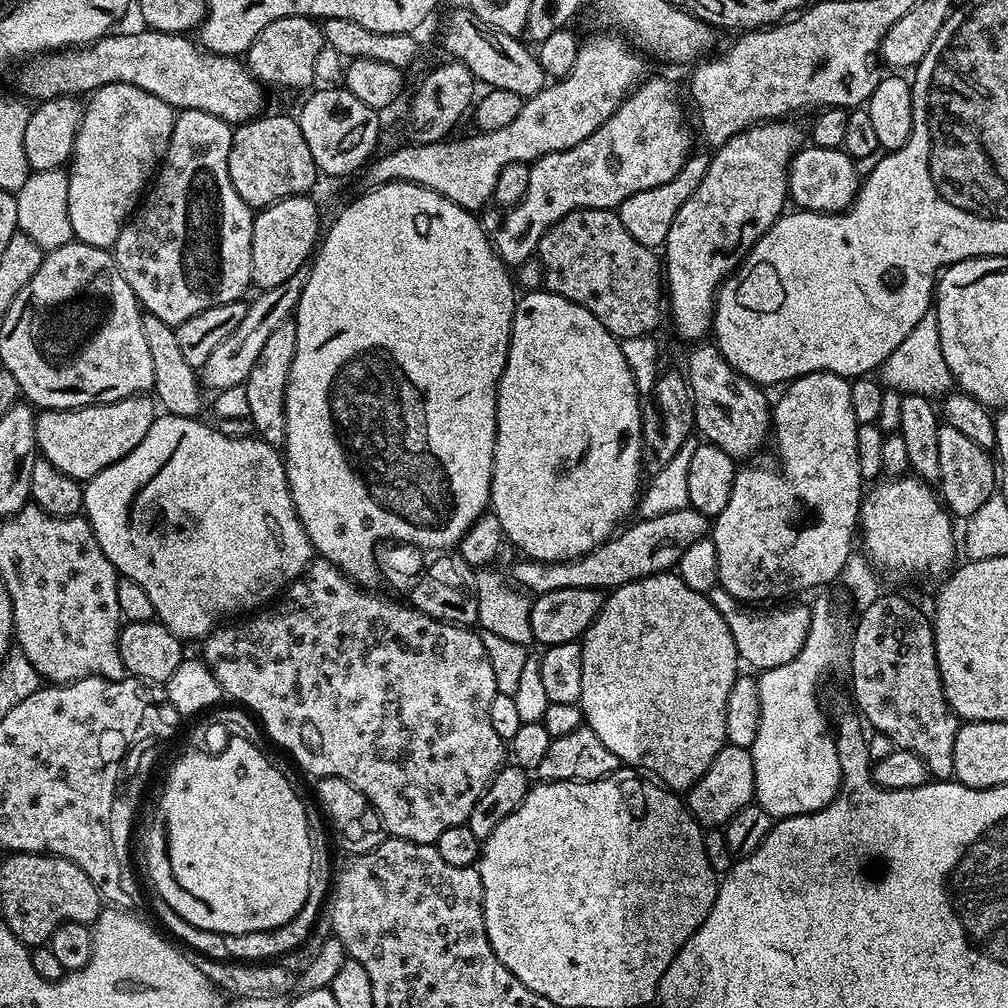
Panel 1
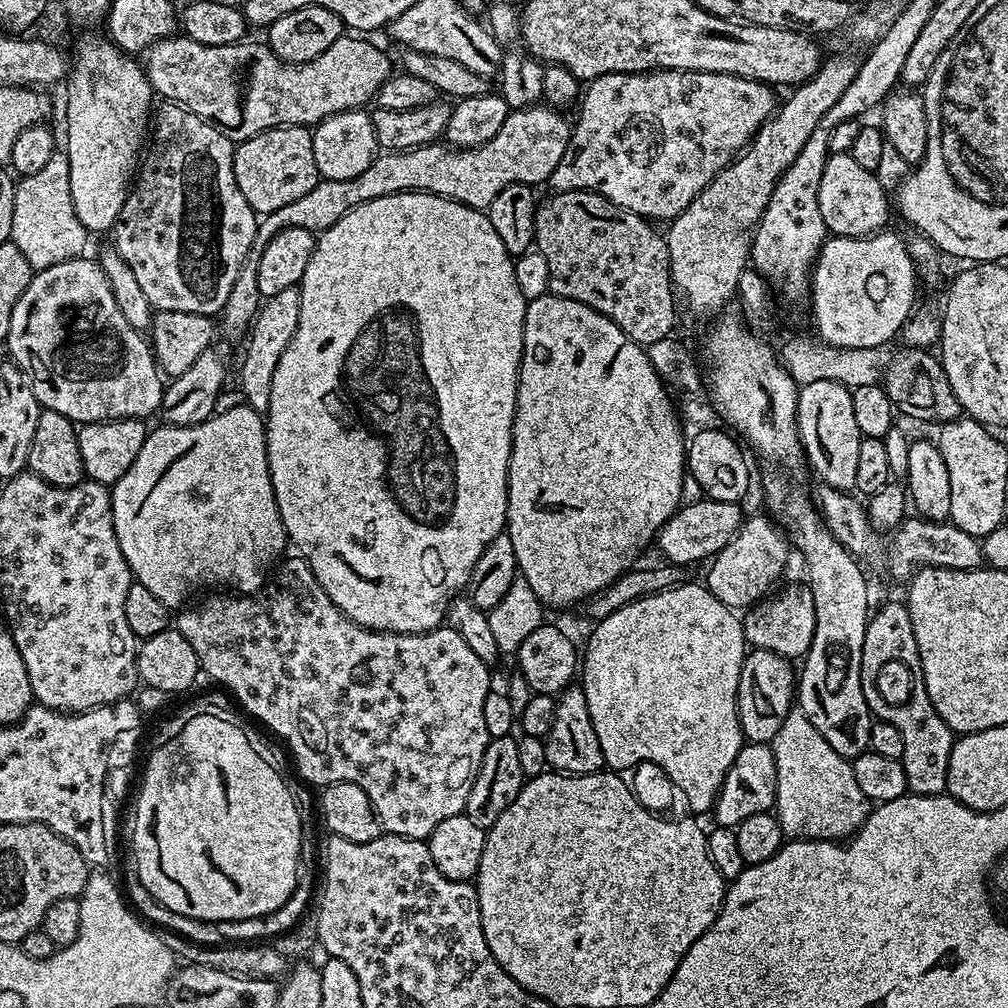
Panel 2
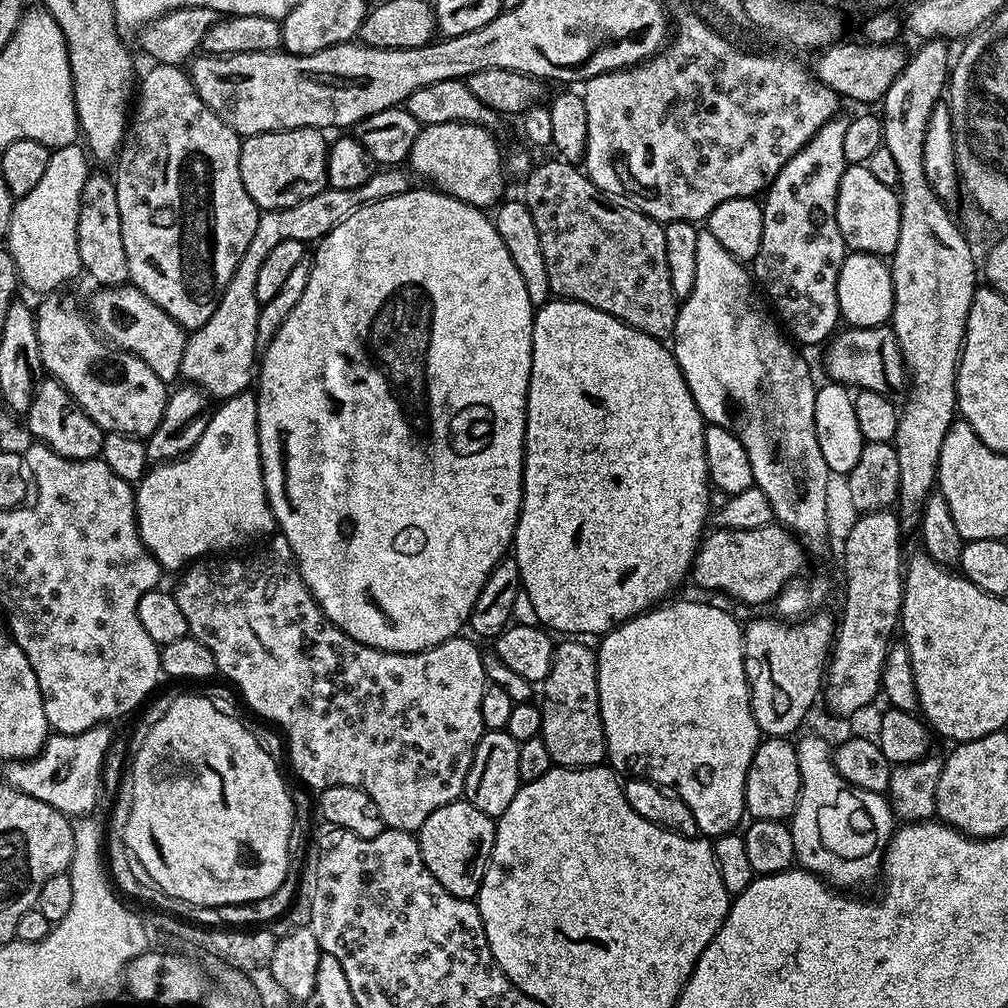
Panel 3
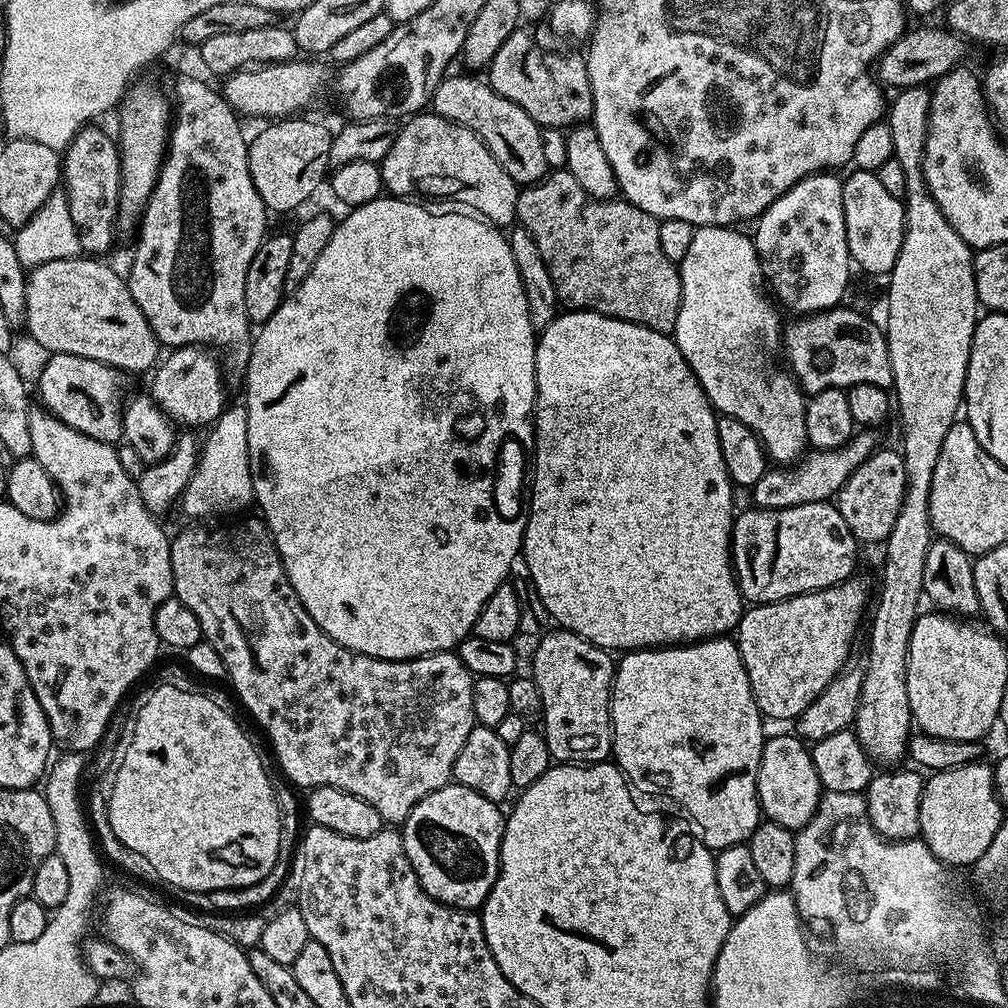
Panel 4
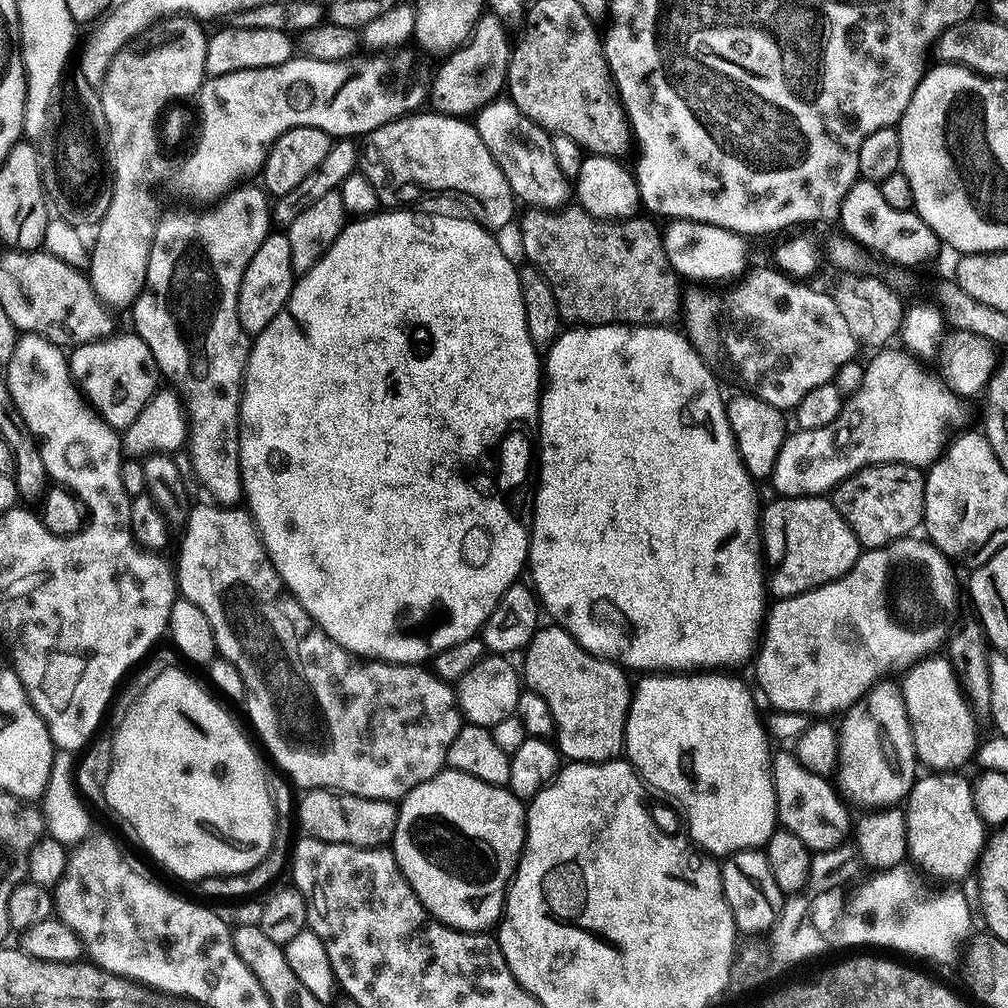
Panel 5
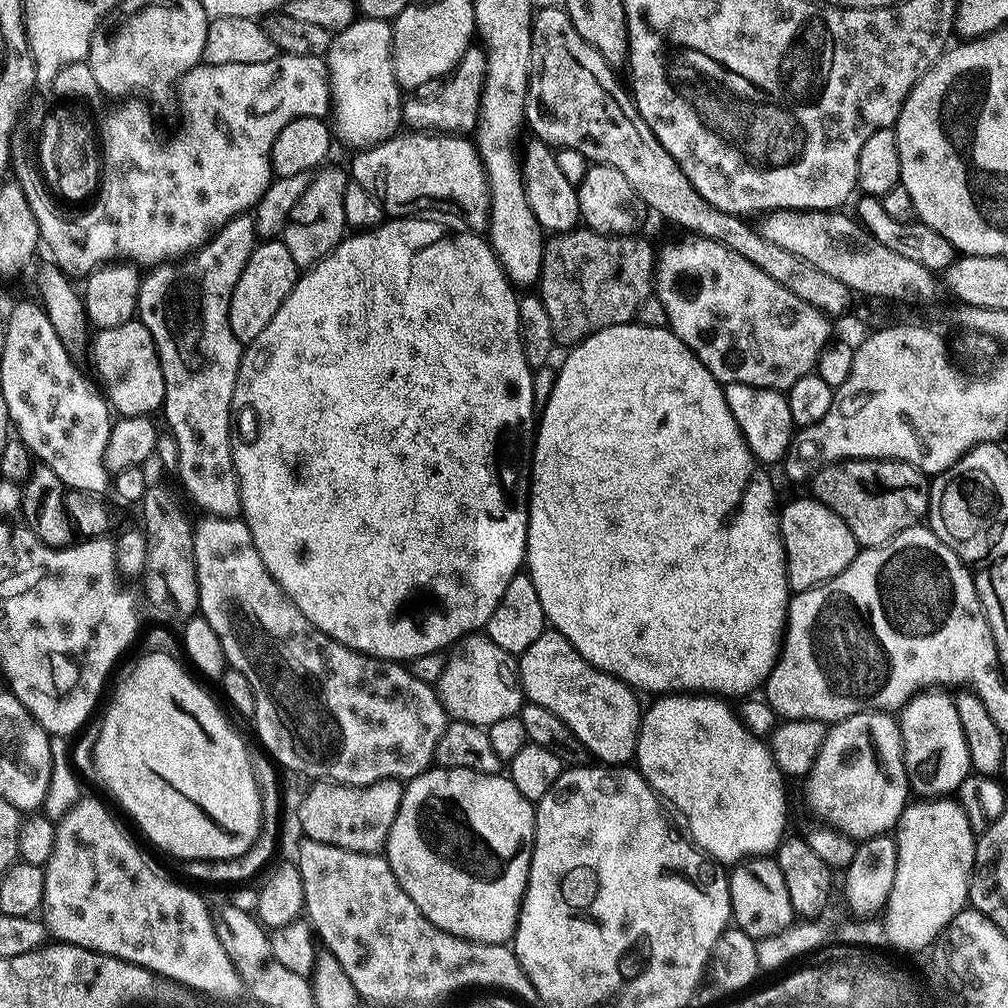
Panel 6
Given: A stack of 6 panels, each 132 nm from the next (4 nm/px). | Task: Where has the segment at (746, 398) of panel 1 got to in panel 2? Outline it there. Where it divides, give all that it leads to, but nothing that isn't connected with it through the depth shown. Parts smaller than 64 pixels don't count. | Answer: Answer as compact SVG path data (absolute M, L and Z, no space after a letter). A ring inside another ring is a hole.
M823 482L817 483L817 485L816 492L814 488L814 499L830 534L834 534L837 542L847 552L852 553L865 569L888 568L889 574L894 579L907 582L912 579L914 570L921 566L970 570L981 567L985 563L981 537L966 534L966 530L958 530L958 526L954 526L950 522L905 518L891 529L889 536L892 537L889 538L888 544L884 544L885 533L872 525L867 507L855 495L832 488Z

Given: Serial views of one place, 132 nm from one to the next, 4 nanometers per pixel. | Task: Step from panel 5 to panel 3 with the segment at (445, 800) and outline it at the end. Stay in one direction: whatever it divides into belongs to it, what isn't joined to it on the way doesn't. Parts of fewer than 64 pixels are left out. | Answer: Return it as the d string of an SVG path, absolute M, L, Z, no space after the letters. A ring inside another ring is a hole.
M463 798L452 800L446 806L438 806L438 810L434 810L430 818L422 822L418 833L424 865L430 874L434 874L434 878L438 878L438 882L442 882L450 894L463 900L479 897L495 837L496 820L482 814L478 806Z

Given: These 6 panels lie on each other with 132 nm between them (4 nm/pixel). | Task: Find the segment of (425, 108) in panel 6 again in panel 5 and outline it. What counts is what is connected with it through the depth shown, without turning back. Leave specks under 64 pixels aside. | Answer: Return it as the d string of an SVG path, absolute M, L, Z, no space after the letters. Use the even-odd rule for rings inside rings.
M495 14L480 15L468 39L443 57L444 65L430 80L431 111L441 112L444 116L466 118L505 91L512 44L504 24L505 21Z

